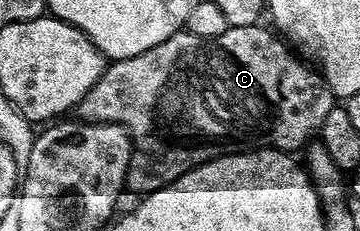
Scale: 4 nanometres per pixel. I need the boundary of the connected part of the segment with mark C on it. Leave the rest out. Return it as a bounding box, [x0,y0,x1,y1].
[74,25,334,197]

